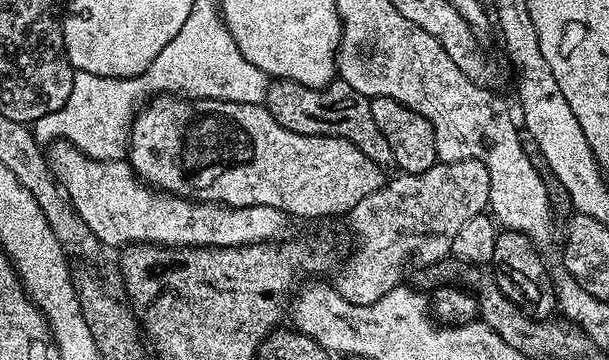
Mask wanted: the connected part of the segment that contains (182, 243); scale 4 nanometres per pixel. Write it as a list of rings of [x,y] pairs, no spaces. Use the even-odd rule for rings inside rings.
[[[54,140],[52,144],[48,145],[47,159],[49,161],[49,169],[53,171],[53,179],[61,185],[65,195],[69,197],[69,201],[77,209],[79,218],[83,218],[83,222],[91,230],[91,234],[95,234],[97,241],[106,249],[117,248],[116,250],[121,250],[131,244],[159,244],[170,248],[239,248],[246,244],[264,244],[266,242],[276,241],[278,239],[276,236],[284,230],[285,220],[287,221],[286,213],[281,212],[275,206],[263,206],[260,204],[259,206],[251,206],[250,208],[227,208],[219,204],[207,204],[196,200],[185,200],[181,196],[170,196],[168,192],[160,191],[144,183],[141,177],[133,171],[132,164],[126,162],[124,159],[96,160],[87,155],[87,153],[79,151],[74,144],[70,144],[67,140]]]

